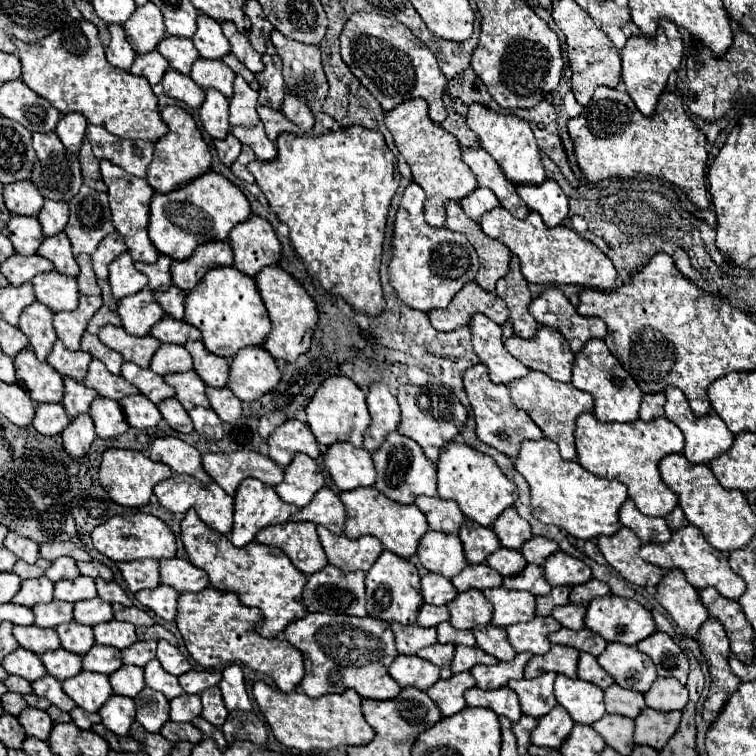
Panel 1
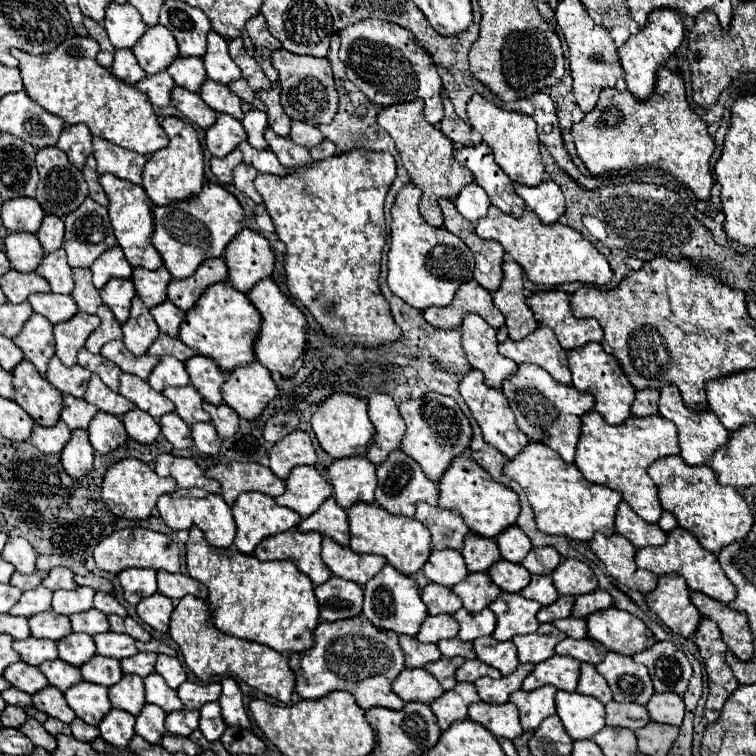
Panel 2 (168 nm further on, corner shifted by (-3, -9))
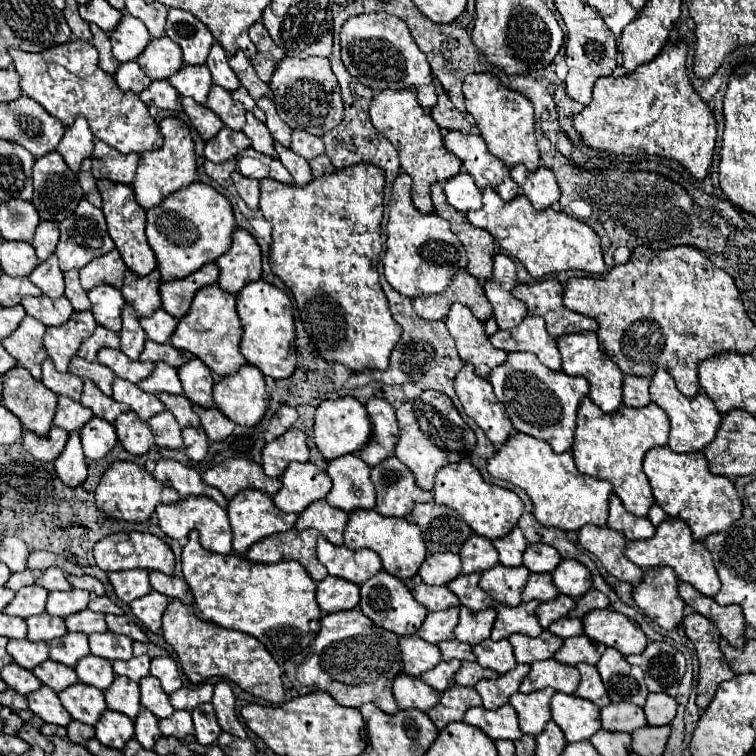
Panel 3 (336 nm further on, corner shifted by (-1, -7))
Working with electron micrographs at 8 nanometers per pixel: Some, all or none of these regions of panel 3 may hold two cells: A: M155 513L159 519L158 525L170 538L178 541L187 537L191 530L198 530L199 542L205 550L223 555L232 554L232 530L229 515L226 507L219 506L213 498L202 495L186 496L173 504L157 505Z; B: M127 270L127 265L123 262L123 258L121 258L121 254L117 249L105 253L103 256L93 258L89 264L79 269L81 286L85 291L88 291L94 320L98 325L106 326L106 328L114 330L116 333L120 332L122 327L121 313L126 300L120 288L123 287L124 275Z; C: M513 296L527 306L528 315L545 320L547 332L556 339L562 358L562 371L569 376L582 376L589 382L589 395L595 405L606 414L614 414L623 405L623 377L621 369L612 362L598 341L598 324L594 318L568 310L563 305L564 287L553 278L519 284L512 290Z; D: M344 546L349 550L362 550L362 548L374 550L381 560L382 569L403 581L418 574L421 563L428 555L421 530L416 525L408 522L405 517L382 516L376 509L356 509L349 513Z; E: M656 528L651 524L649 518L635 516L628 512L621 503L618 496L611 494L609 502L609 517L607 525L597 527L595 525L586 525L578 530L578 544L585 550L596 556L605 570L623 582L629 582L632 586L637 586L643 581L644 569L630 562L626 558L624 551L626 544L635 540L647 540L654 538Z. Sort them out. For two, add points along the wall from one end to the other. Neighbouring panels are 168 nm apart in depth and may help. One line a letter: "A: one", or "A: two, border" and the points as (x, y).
A: one
B: two, border (119, 289), (109, 283), (99, 283), (87, 290)
C: two, border (596, 333), (594, 331), (569, 333), (561, 335), (556, 339)
D: one
E: two, border (606, 526), (619, 531), (628, 541)

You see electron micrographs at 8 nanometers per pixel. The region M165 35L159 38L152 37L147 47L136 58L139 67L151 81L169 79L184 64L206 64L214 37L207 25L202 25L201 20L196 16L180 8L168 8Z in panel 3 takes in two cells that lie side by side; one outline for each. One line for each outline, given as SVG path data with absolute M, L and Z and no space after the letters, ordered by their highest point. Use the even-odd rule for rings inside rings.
M168 8L165 35L181 47L184 64L206 64L214 37L196 16L180 8Z
M167 35L152 37L136 62L151 81L169 79L184 66L181 47Z

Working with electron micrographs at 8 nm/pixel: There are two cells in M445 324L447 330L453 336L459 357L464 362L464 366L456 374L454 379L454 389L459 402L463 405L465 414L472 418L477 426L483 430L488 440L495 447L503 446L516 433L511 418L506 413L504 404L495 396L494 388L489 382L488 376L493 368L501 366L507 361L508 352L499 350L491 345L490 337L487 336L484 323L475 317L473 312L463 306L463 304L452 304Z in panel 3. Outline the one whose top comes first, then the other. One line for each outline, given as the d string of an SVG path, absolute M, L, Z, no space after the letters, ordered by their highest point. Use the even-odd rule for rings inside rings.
M452 304L445 324L453 336L459 357L475 367L481 378L488 378L493 368L507 361L508 352L491 345L484 323L463 304Z
M464 363L464 366L461 367L461 370L455 376L454 389L459 402L463 405L465 414L475 421L495 447L503 446L503 444L514 436L516 428L506 413L504 404L495 396L494 388L489 379L481 378L475 372L473 365Z

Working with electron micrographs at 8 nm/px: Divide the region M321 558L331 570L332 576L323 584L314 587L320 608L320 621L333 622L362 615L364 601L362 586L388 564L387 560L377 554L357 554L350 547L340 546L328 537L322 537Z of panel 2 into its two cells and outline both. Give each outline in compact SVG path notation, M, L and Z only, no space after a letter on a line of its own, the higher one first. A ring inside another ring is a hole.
M322 537L321 558L332 575L360 586L364 586L388 564L383 556L357 554L350 547L340 546L328 537Z
M332 575L326 582L314 587L314 591L320 608L320 621L333 622L362 615L364 590L360 584Z

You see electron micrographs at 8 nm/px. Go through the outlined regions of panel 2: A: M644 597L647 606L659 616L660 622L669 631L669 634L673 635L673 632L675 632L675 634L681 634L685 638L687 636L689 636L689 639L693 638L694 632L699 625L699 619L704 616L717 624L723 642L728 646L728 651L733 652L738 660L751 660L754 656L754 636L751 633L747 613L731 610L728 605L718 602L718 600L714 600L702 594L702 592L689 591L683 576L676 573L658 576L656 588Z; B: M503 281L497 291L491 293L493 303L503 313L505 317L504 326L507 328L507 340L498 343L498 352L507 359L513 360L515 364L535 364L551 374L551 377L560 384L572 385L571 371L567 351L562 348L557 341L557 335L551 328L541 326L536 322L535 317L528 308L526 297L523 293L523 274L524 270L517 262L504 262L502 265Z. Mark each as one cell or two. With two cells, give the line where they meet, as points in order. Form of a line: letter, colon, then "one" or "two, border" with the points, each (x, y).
A: two, border (690, 591), (690, 599), (694, 607), (702, 615)
B: two, border (539, 325), (529, 335), (525, 335), (521, 339), (509, 338)

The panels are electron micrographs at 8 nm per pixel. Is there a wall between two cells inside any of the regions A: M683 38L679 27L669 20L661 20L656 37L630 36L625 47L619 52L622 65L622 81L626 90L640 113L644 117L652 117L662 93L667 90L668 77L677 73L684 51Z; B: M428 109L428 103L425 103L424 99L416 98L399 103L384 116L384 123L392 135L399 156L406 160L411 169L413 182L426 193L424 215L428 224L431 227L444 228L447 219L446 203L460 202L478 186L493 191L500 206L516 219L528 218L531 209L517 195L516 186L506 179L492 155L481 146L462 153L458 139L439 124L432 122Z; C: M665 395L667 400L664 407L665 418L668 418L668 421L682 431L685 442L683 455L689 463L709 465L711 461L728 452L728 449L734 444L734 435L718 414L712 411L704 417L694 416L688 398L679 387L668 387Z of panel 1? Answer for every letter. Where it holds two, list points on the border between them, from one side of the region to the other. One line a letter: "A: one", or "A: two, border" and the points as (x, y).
A: one
B: two, border (462, 153), (461, 158), (463, 162), (475, 176), (479, 185)
C: one

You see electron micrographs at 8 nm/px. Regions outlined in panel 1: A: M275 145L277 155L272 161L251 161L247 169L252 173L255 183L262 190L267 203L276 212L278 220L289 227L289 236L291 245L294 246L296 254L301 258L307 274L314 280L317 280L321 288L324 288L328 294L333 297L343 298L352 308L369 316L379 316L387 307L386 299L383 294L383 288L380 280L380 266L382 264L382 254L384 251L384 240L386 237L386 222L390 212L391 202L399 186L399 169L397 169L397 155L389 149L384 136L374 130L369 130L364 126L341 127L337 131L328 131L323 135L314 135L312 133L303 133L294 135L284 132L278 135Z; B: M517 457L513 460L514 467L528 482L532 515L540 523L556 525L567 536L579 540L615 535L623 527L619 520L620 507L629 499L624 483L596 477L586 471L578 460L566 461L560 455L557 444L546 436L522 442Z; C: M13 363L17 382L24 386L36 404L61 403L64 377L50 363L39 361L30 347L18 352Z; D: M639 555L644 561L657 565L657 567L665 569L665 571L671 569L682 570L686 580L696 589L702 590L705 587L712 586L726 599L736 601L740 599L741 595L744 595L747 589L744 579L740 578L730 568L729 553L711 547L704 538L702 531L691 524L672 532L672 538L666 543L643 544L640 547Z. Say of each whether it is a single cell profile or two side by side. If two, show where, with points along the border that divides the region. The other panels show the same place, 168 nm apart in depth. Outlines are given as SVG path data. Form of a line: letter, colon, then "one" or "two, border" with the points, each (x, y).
A: one
B: one
C: one
D: one

